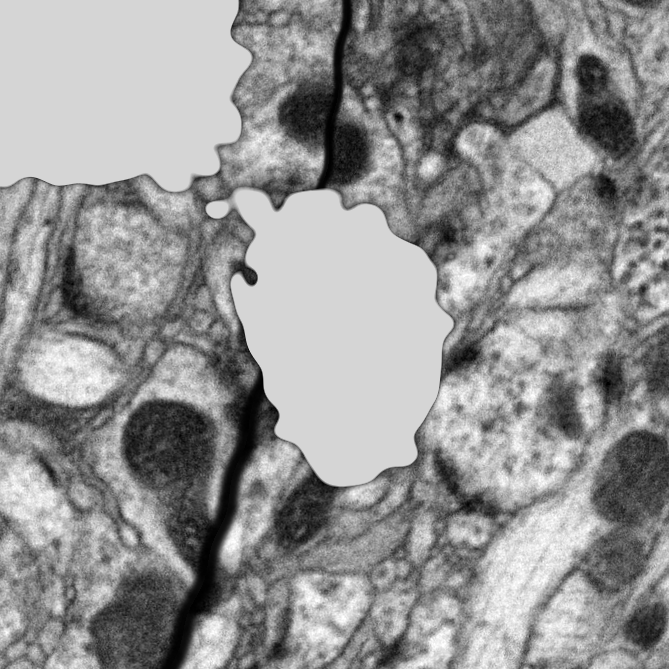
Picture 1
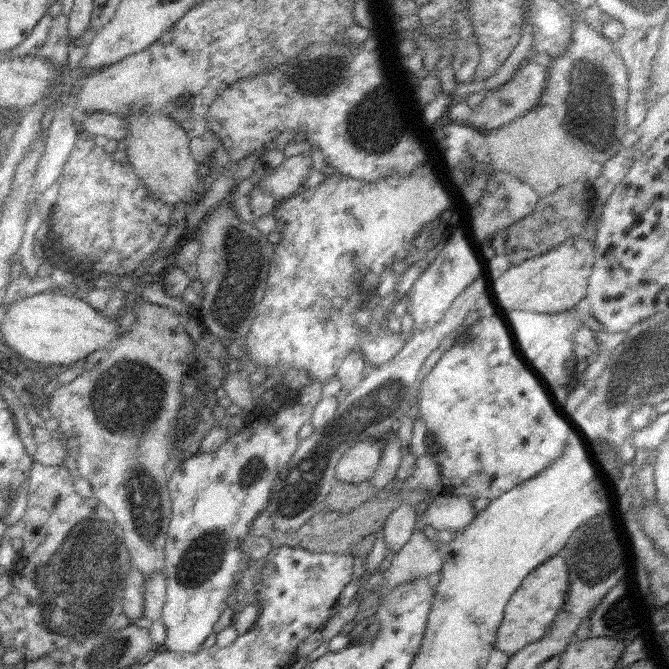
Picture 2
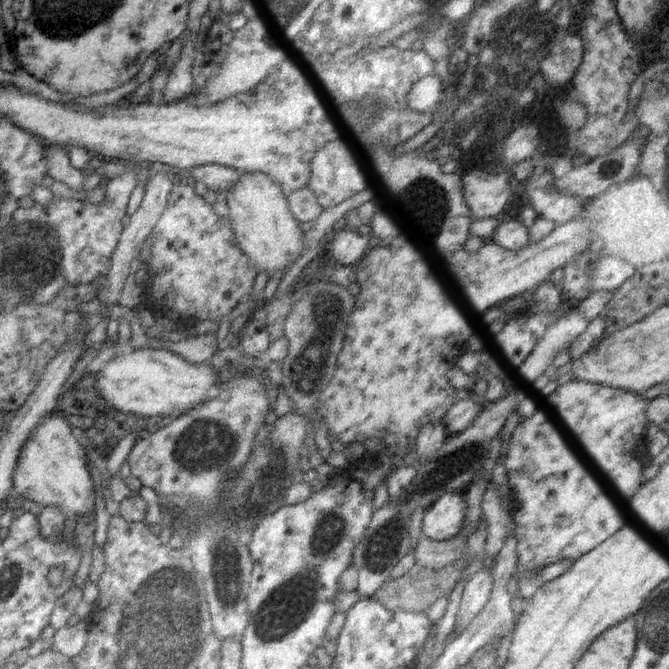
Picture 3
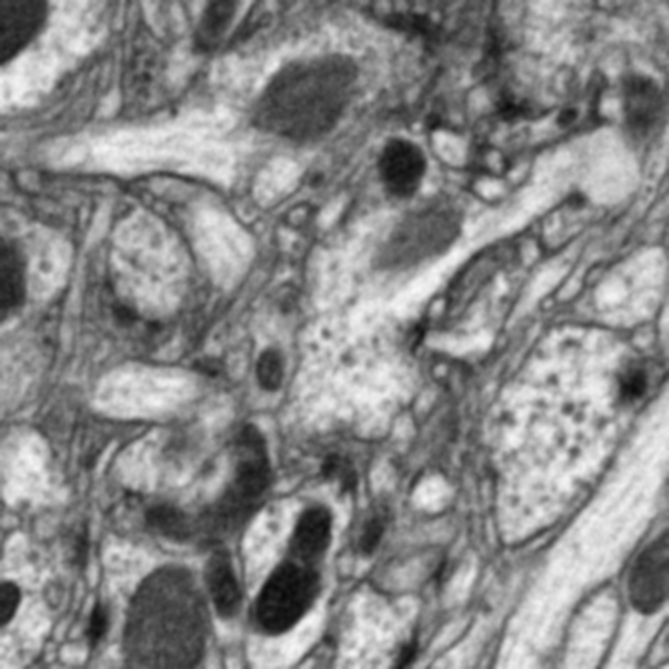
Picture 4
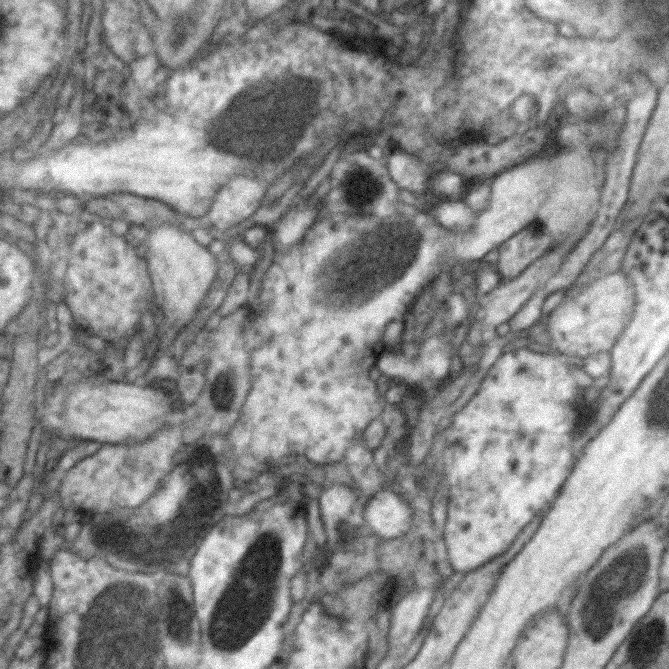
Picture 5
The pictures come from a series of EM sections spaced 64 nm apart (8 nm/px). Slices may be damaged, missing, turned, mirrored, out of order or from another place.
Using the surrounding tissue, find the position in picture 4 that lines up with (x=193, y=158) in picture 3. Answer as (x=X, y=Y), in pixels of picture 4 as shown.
(x=134, y=169)

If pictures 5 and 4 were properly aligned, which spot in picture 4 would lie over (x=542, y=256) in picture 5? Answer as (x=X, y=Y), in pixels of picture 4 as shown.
(x=584, y=229)

